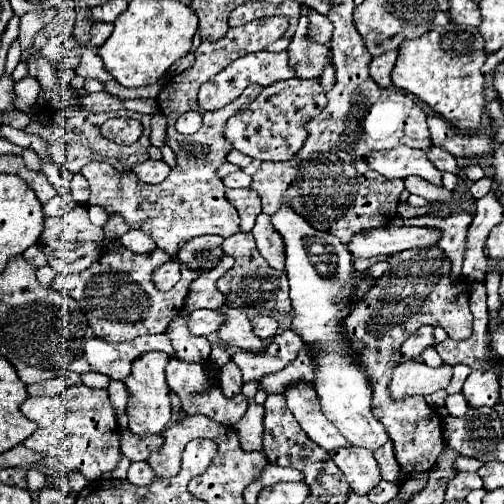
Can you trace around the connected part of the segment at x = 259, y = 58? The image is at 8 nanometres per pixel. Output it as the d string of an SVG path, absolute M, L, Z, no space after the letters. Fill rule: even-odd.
M266 51L248 53L240 59L236 59L234 63L230 63L224 71L220 71L208 83L204 83L200 87L200 93L198 93L198 103L208 111L222 109L224 105L232 103L236 99L236 95L240 95L252 83L266 87L266 85L272 85L276 81L284 81L284 79L292 79L292 77L296 77L296 75L294 75L294 69L288 63L288 51L282 51L282 53L266 53Z

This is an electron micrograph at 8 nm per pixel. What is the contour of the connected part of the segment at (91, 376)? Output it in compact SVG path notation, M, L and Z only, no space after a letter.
M82 373L82 383L88 387L108 387L110 377L106 377L102 373Z

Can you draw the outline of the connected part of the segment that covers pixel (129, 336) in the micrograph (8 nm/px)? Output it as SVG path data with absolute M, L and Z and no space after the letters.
M120 247L118 253L102 253L100 261L82 273L56 275L52 287L76 299L96 337L112 343L132 341L142 335L164 333L170 321L184 309L188 287L196 279L194 271L182 265L180 283L176 283L172 291L166 293L158 291L154 283L150 283L152 271L169 259L170 257L160 249L148 255L136 255Z

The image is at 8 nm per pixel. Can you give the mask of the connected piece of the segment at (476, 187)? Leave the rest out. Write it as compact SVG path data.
M482 177L480 181L476 181L476 183L470 187L470 193L472 193L474 199L480 199L480 197L484 197L490 189L492 189L492 179L490 179L490 177Z

